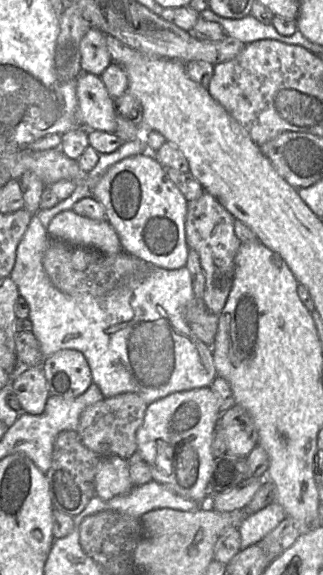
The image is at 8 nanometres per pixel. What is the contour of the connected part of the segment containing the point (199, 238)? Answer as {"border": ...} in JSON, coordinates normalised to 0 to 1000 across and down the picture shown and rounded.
{"border":[[[632,334],[613,346],[582,350],[576,421],[619,447],[635,477],[628,527],[663,548],[678,548],[700,529],[724,487],[728,445],[749,424],[728,407],[724,386],[728,377],[644,334]]]}

